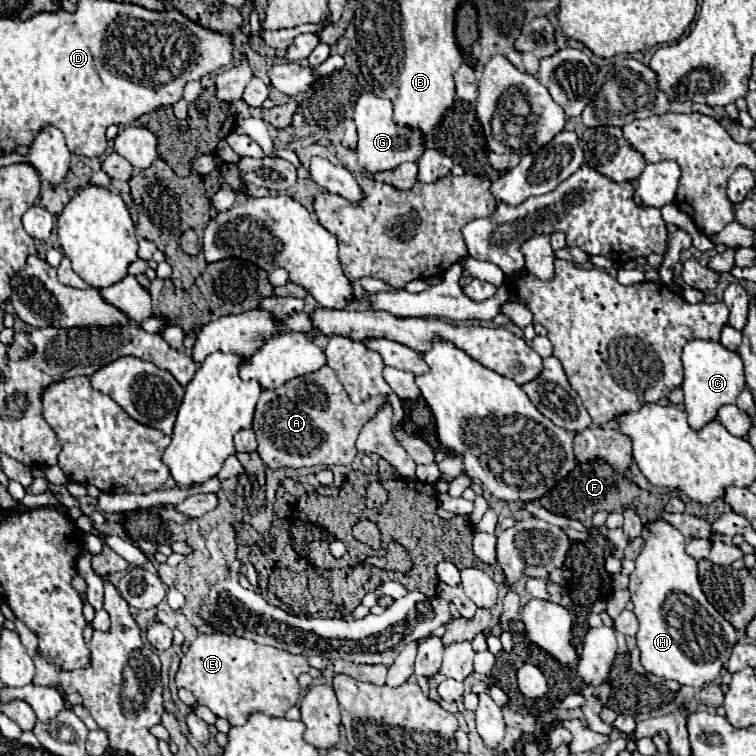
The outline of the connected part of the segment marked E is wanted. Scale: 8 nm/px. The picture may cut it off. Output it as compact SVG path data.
M198 634L188 652L180 660L180 668L176 674L176 686L186 688L194 694L196 702L210 708L218 718L226 718L230 726L242 726L250 712L264 712L268 716L284 716L288 708L292 708L300 698L300 686L296 678L302 672L308 672L310 664L304 656L292 656L284 650L272 646L260 646L252 640L224 636L224 634Z

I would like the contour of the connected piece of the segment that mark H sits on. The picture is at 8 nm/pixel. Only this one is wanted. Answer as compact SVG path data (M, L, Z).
M654 520L642 526L644 546L636 556L636 570L630 574L628 592L634 604L634 614L640 622L636 640L640 650L642 666L664 680L676 680L682 686L704 686L718 678L724 668L732 646L738 640L738 632L734 626L718 614L718 610L706 600L696 572L696 560L686 552L686 538L670 526L666 520Z

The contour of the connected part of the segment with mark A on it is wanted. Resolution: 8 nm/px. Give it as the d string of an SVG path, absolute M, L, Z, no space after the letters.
M324 366L320 372L300 376L280 388L262 392L252 426L258 440L258 454L270 470L296 470L314 464L352 464L356 456L354 442L362 426L374 418L384 404L388 404L388 396L372 396L362 404L354 404L332 368Z

